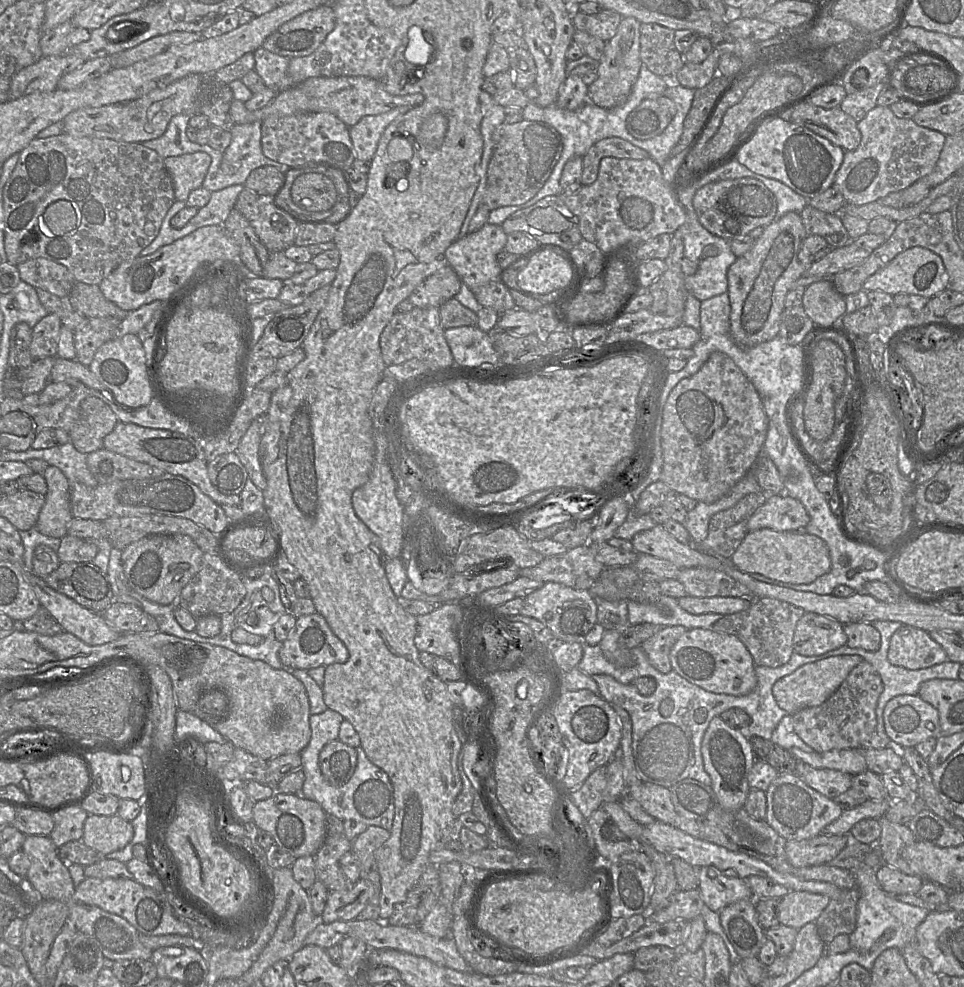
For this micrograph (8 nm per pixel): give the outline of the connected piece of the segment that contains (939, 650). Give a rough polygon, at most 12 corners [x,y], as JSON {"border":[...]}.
{"border":[[902,625],[887,658],[909,670],[948,661],[928,632]]}

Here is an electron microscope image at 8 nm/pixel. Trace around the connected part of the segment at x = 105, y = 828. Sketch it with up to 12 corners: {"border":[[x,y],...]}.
{"border":[[117,814],[88,815],[82,842],[99,854],[122,850],[134,836]]}

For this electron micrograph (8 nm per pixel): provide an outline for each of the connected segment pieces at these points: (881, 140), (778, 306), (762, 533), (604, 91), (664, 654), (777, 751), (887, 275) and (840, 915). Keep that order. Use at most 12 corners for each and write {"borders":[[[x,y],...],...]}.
{"borders":[[[877,105],[832,187],[864,205],[936,166],[946,135]],[[800,214],[766,226],[729,267],[730,332],[778,336],[813,257]],[[749,531],[730,558],[741,571],[810,584],[831,569],[805,531]],[[622,17],[605,42],[588,101],[613,109],[642,65],[640,22]],[[663,626],[641,644],[650,664],[672,670],[670,650],[686,630]],[[760,737],[748,738],[754,760],[777,773],[795,775],[788,750]],[[899,253],[862,290],[932,298],[946,289],[942,258]],[[857,886],[830,899],[815,921],[825,944],[856,928]]]}

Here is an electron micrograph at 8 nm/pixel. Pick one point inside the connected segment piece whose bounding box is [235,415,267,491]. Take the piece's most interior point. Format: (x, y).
(248, 449)

